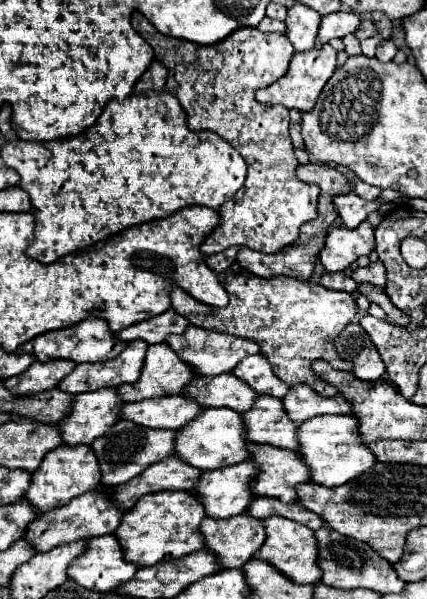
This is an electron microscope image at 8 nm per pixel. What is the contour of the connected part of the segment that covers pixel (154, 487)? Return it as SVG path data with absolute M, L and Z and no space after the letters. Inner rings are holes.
M171 455L163 461L149 465L141 475L137 475L137 479L121 483L121 487L113 487L113 499L117 499L117 503L121 503L125 511L129 511L139 497L149 493L171 489L191 491L199 477L201 477L199 469L181 463L181 459L175 459L175 455Z

